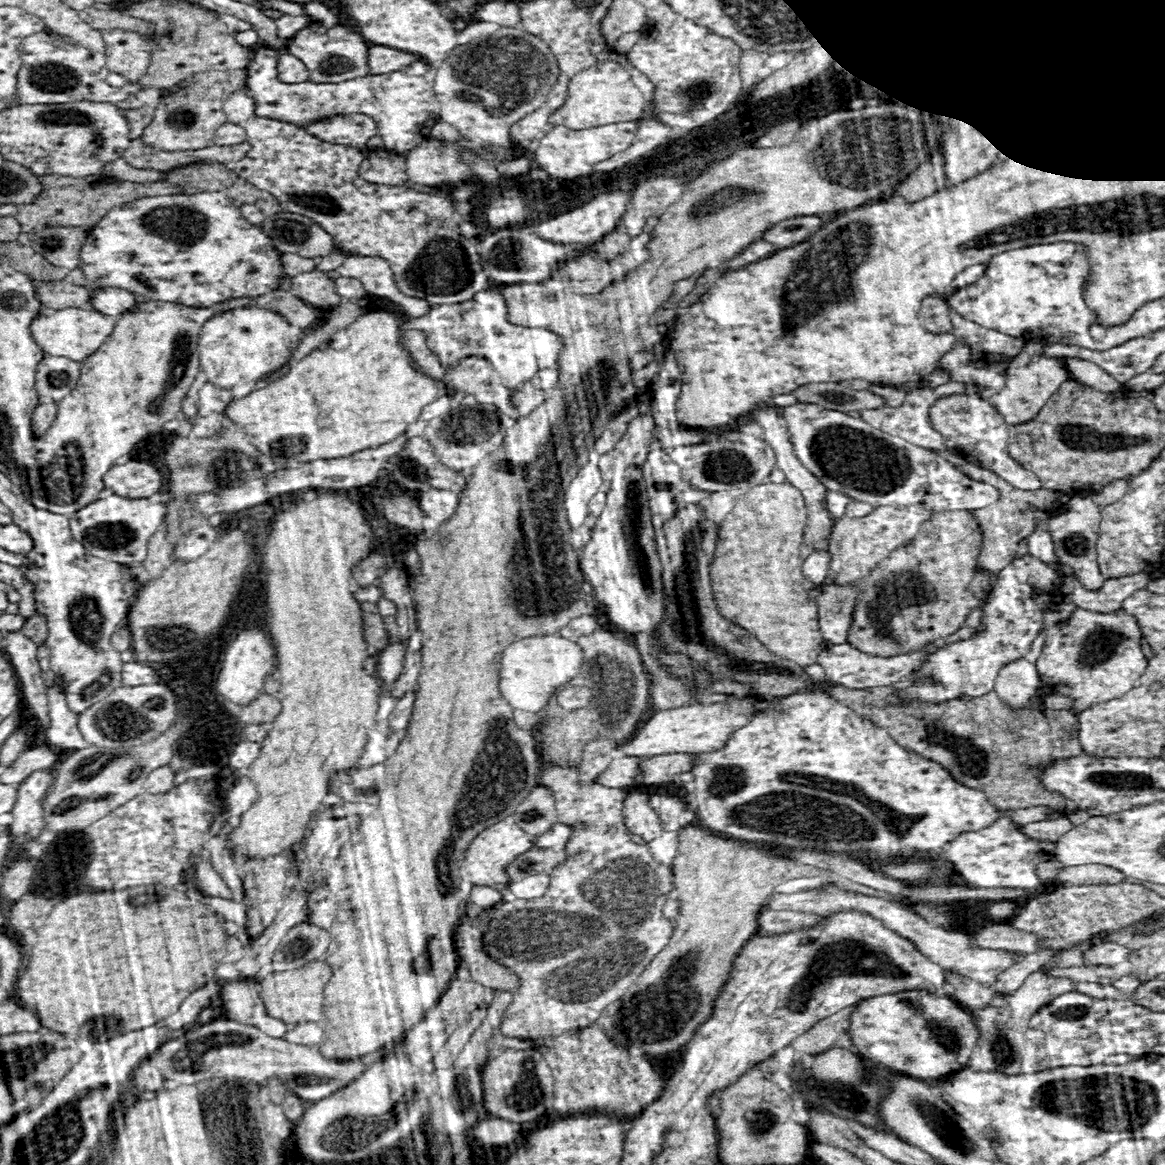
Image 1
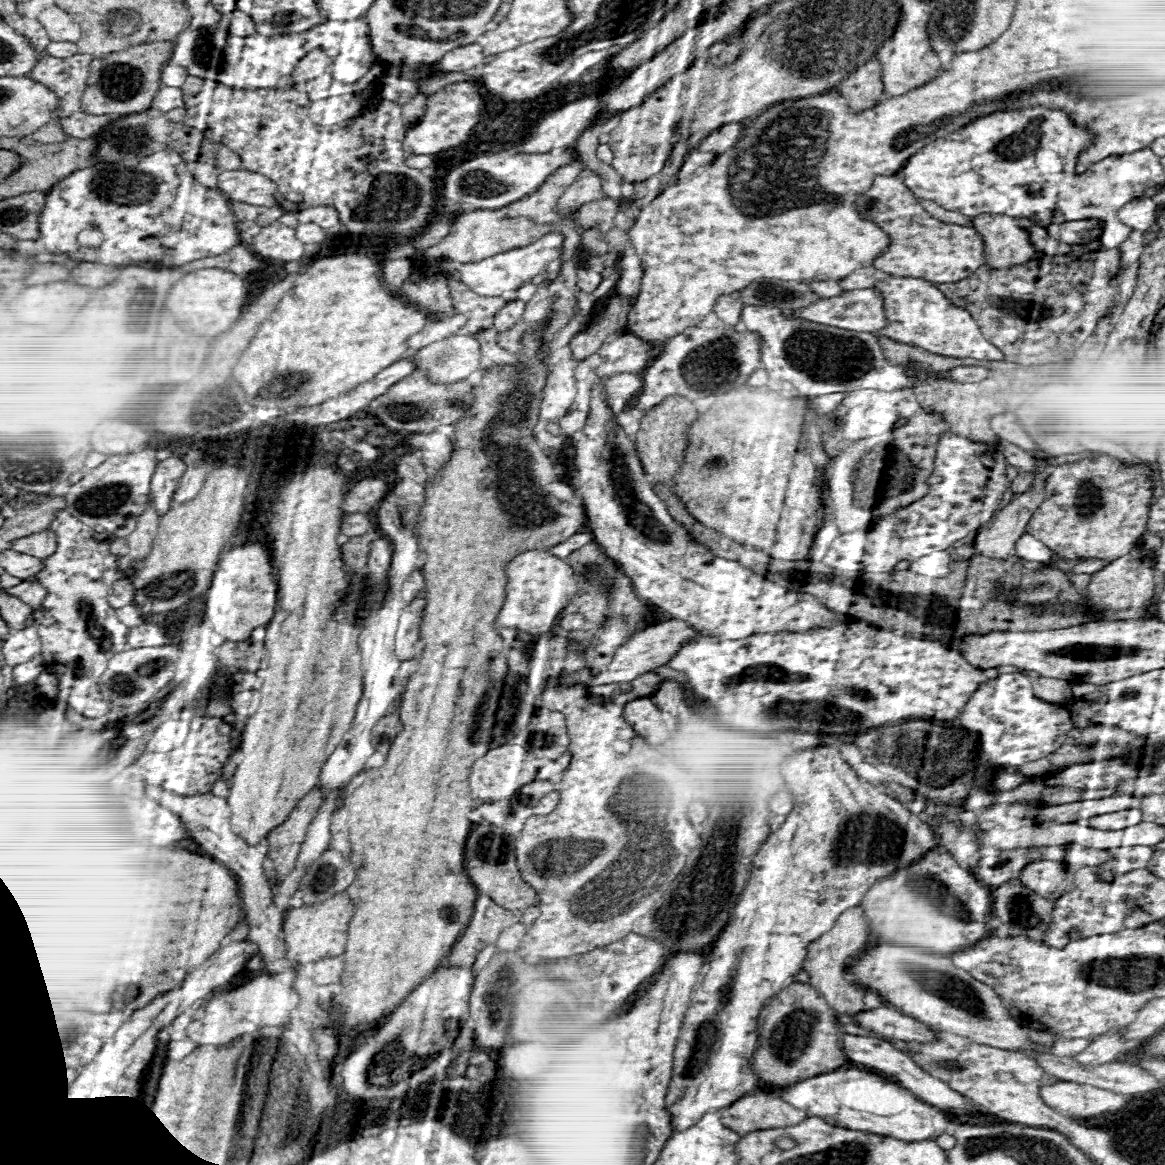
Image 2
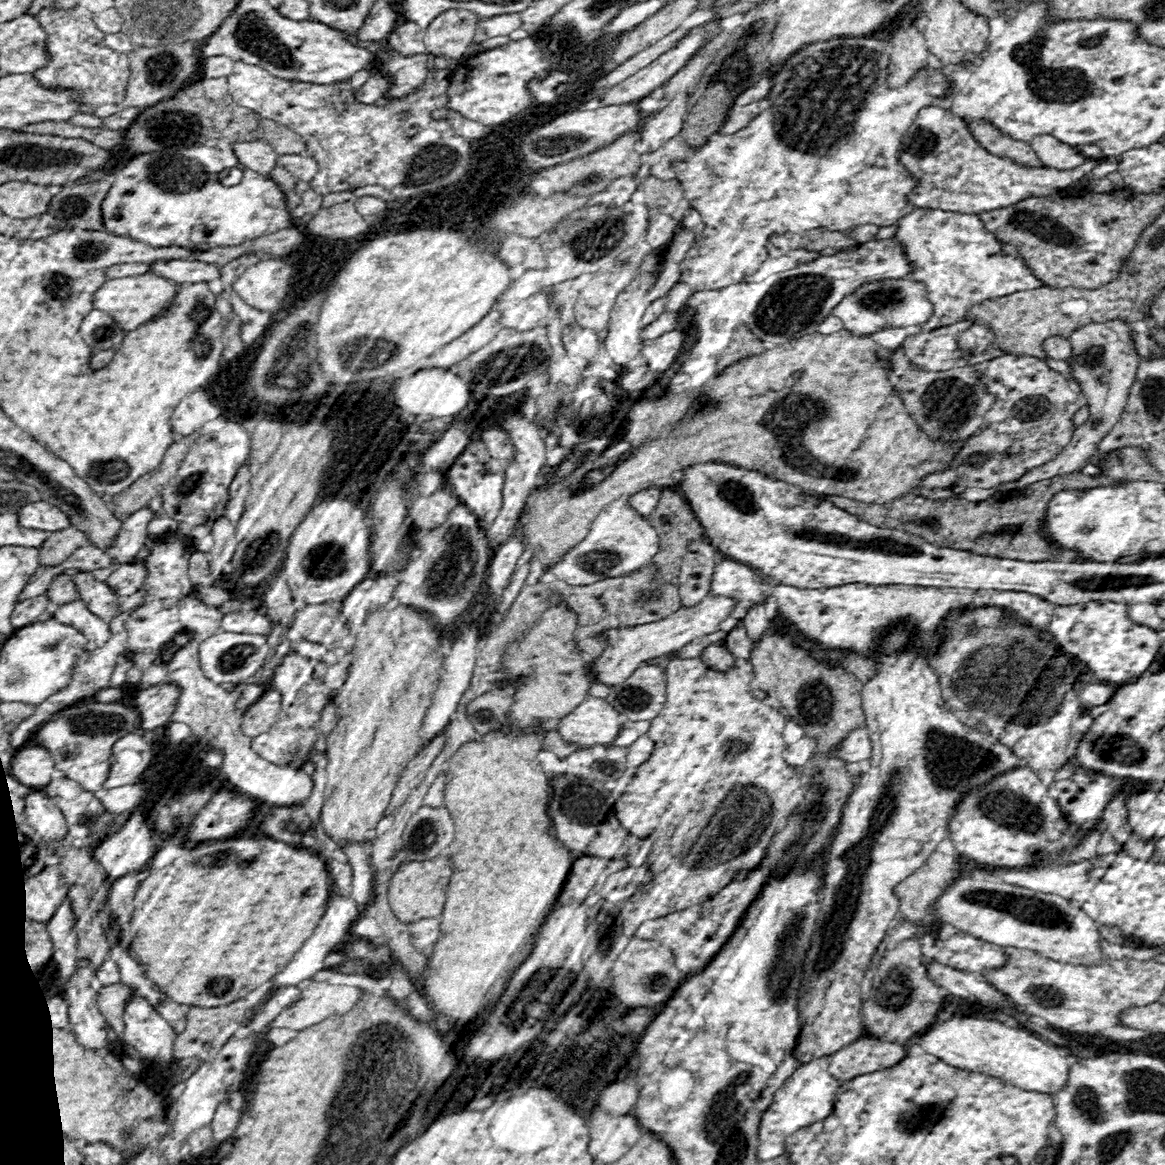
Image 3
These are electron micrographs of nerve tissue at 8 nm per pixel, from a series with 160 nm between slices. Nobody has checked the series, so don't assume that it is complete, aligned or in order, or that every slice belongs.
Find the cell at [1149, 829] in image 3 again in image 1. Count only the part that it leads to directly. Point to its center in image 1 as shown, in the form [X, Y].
[1012, 979]

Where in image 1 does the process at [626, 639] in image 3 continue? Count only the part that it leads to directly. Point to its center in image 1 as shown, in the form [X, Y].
[703, 728]

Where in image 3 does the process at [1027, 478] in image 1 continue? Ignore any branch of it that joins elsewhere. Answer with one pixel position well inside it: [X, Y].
[960, 262]

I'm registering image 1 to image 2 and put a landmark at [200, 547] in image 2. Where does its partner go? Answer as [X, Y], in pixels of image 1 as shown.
[210, 588]

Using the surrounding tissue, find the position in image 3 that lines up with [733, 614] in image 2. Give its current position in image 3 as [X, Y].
[817, 563]

